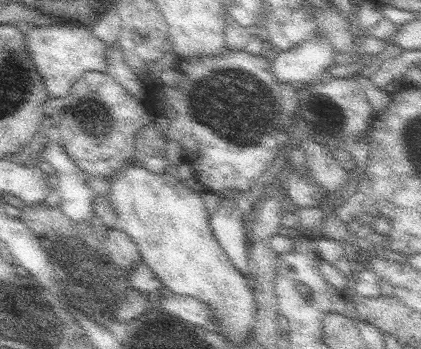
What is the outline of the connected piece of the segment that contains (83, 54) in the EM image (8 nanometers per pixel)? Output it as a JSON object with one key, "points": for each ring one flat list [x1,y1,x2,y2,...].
{"points":[[41,26,27,34,27,48,31,54,31,62,41,76,49,100,53,98,67,98,71,86,87,72,95,72,105,76,105,54,109,46,99,40,89,26]]}

